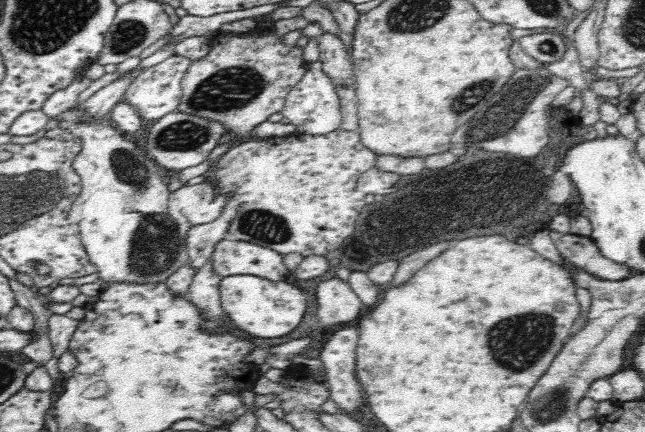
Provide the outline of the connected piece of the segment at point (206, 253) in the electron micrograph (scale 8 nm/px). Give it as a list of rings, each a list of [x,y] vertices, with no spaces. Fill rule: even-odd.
[[[237,200],[232,201],[227,202],[223,207],[220,218],[208,224],[192,226],[188,231],[185,245],[189,259],[196,270],[211,259],[216,244],[227,237],[227,230],[236,216],[236,208],[240,204]]]

